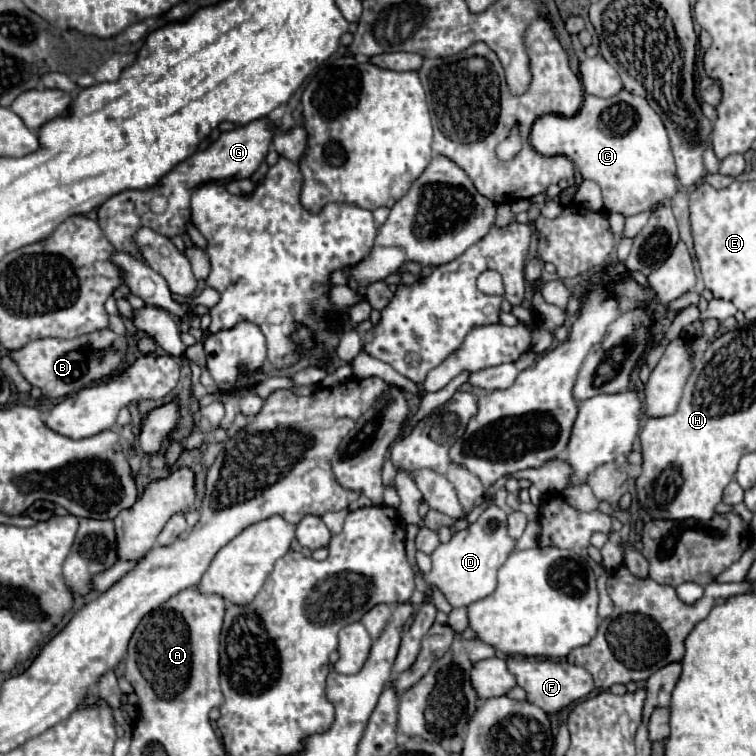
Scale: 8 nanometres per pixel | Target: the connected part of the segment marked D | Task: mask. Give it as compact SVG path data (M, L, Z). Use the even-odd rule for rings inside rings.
M489 505L475 523L455 531L451 541L441 543L435 549L431 555L433 569L425 579L435 583L453 607L467 607L469 603L493 593L497 585L499 565L503 565L509 553L513 553L515 543L517 541L513 541L513 537L507 533L507 513L497 505Z

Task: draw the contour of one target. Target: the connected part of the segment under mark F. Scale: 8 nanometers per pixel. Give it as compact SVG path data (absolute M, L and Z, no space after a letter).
M507 659L511 673L517 679L517 685L527 691L527 701L539 705L547 713L557 713L565 705L573 703L575 699L587 697L593 691L593 677L577 665L569 665L567 661L551 661L551 659Z

